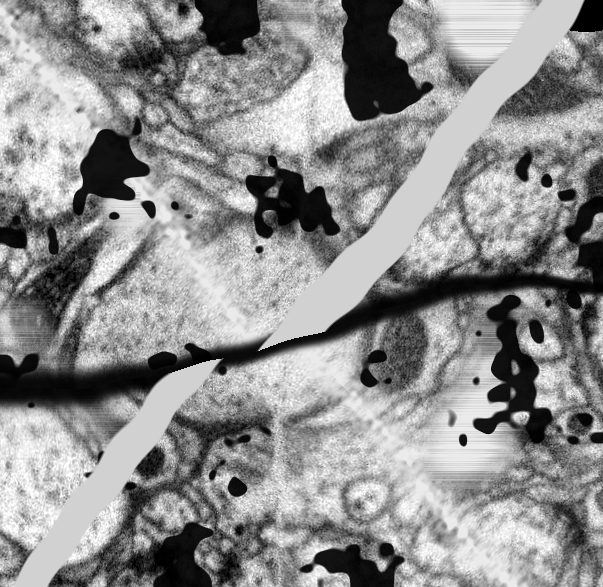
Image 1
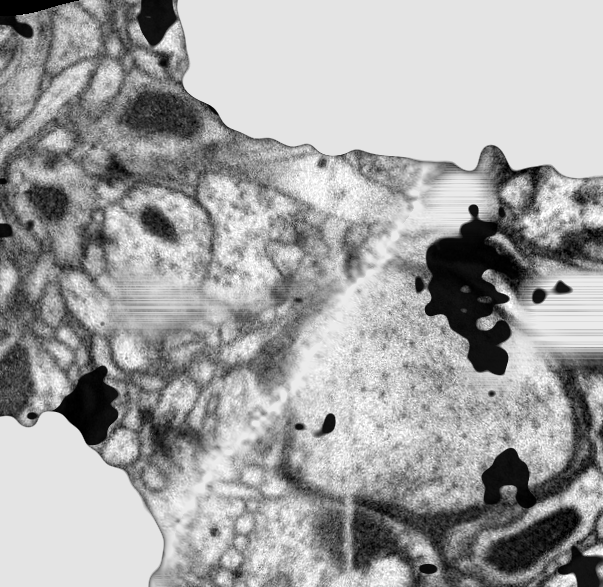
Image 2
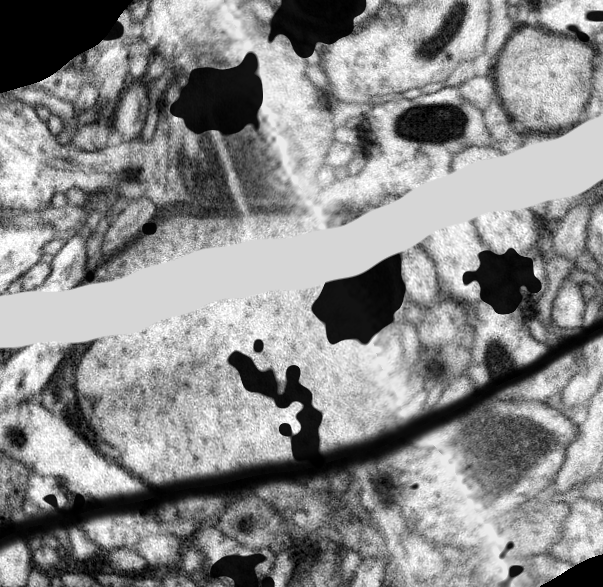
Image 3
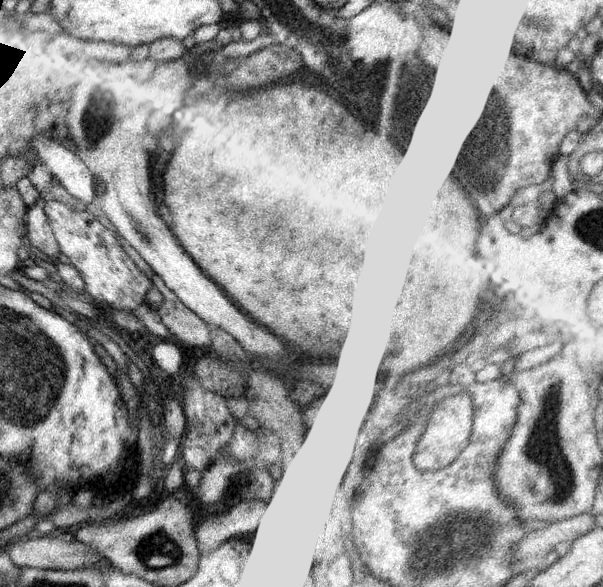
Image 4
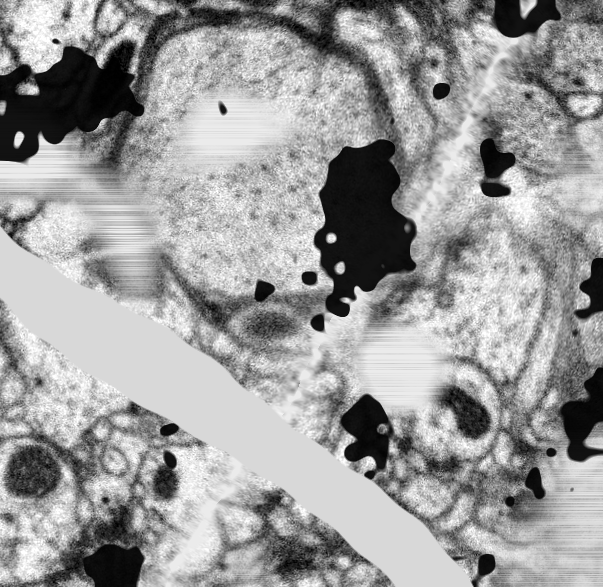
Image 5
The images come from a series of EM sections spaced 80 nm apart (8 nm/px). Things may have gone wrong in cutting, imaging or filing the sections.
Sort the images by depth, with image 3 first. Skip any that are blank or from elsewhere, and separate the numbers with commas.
3, 4, 5, 2, 1

